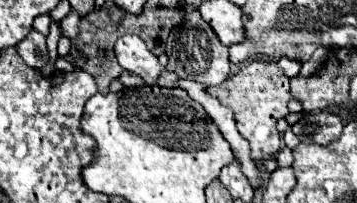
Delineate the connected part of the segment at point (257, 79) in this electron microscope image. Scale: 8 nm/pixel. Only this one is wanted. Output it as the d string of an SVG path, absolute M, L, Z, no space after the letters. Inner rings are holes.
M253 61L245 65L239 73L225 79L221 85L207 89L223 105L231 107L235 113L239 133L251 143L251 157L263 161L281 151L281 135L275 129L277 121L289 115L289 77L273 61Z

